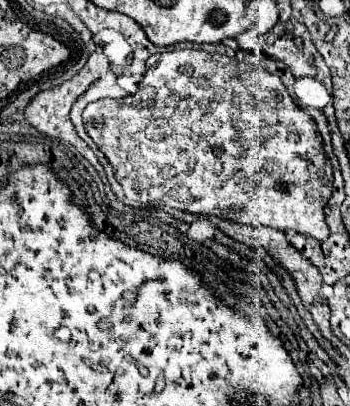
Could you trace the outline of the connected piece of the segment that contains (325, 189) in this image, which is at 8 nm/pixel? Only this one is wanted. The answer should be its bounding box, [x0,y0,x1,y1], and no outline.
[83,50,333,240]

